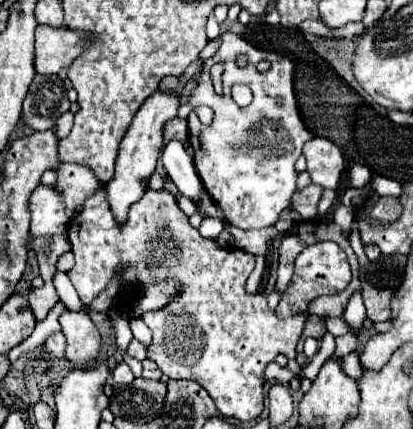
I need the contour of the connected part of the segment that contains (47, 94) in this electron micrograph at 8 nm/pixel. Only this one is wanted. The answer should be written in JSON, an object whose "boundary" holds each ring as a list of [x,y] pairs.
{"boundary":[[[36,75],[24,99],[22,115],[30,129],[46,131],[56,127],[56,119],[68,111],[68,107],[70,101],[58,75]]]}

